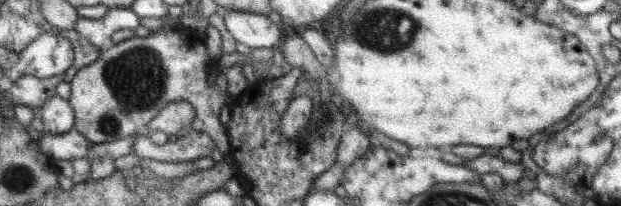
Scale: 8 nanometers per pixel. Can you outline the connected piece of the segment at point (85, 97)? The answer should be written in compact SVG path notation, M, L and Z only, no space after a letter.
M185 26L177 27L173 31L158 30L145 37L136 35L116 44L111 43L101 50L95 63L82 67L70 81L71 98L68 101L75 115L74 129L93 144L128 139L133 134L143 132L147 123L168 103L187 101L195 109L195 120L190 129L205 132L217 146L217 150L223 154L230 153L229 137L220 121L220 115L226 99L232 97L227 92L219 91L217 87L210 87L208 83L207 71L211 58L207 45L203 31Z

